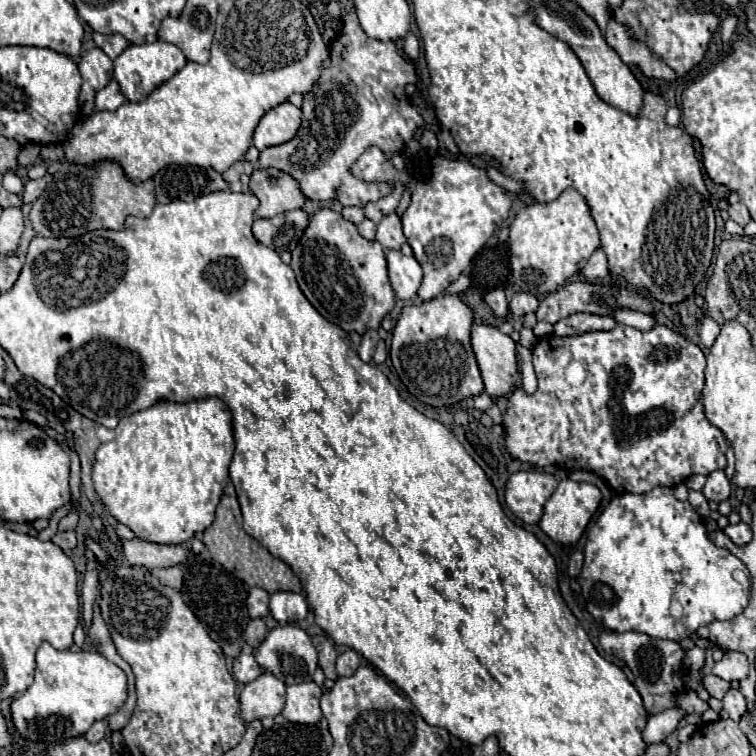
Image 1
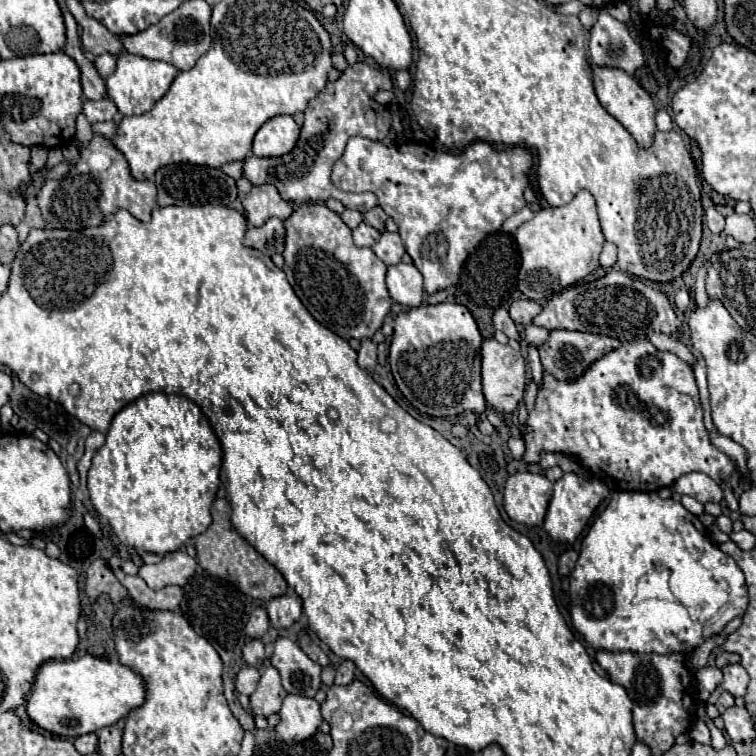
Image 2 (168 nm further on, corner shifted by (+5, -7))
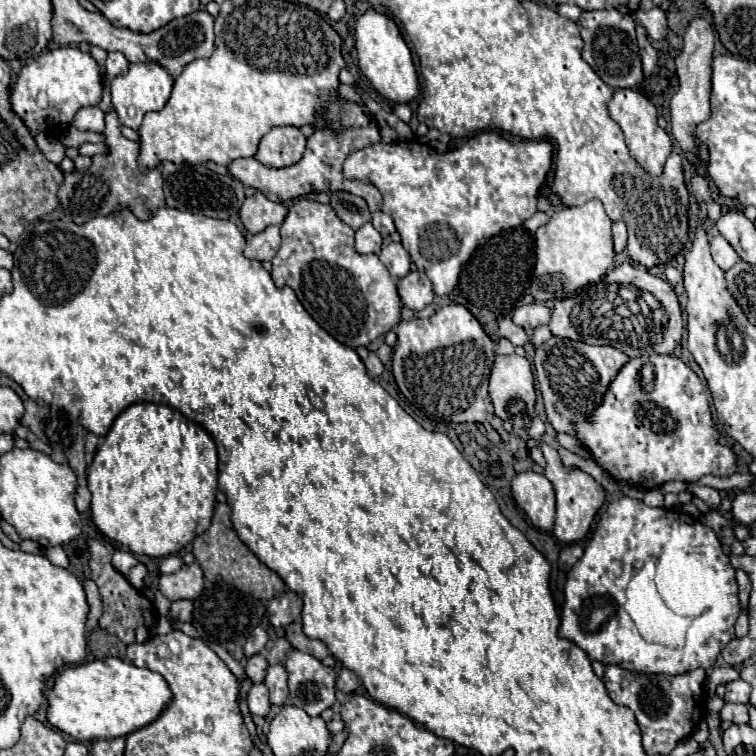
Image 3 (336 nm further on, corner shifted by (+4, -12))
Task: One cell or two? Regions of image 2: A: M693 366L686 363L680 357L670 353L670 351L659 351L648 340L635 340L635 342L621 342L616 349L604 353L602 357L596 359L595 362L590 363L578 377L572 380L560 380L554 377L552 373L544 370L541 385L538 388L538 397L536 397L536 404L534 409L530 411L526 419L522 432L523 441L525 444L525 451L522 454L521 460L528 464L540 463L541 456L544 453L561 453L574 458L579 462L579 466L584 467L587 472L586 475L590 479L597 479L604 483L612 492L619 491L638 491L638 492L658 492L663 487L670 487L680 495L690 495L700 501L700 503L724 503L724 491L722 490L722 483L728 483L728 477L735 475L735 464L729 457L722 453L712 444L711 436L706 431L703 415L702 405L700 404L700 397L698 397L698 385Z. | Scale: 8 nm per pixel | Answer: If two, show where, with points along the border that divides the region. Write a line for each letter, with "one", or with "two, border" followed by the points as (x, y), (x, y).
A: two, border (720, 484), (704, 472), (694, 471), (682, 474), (672, 486)

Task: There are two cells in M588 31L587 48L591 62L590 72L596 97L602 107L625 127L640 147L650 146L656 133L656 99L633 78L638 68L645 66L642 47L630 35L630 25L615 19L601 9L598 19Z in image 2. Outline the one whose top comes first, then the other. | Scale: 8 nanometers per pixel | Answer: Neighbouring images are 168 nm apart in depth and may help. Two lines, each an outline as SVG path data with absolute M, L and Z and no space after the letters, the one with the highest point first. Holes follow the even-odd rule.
M601 9L591 28L587 40L591 64L617 67L631 76L638 68L645 66L642 47L630 35L630 25Z
M591 64L590 72L596 97L602 107L630 132L640 147L650 146L657 130L654 122L654 116L659 108L658 105L654 106L656 99L650 96L633 76L628 75L624 70L617 69L617 67Z

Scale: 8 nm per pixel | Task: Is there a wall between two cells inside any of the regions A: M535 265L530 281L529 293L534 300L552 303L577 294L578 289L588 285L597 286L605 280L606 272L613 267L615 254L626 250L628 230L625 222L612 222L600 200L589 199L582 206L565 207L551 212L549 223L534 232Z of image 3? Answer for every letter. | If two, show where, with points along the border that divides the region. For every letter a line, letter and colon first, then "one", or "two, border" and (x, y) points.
A: two, border (612, 222), (611, 237), (616, 253)

